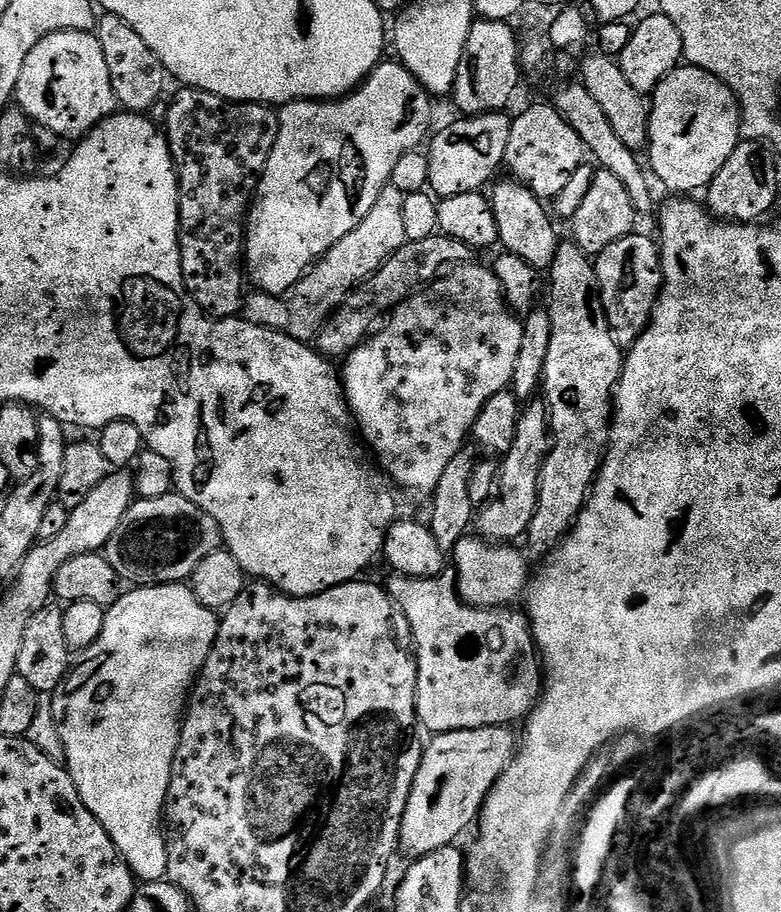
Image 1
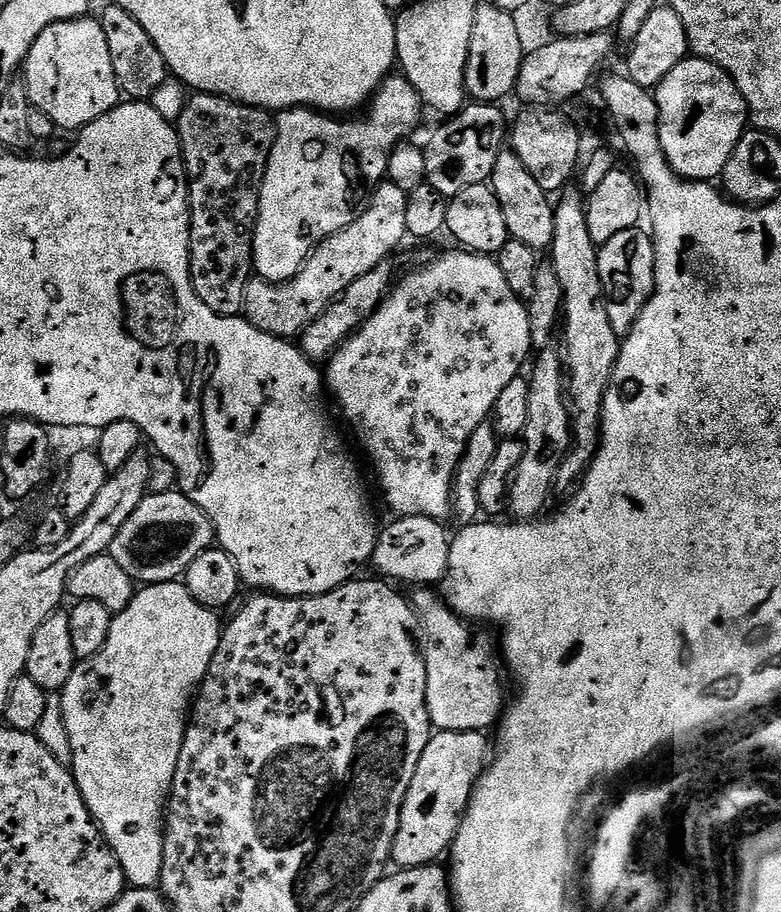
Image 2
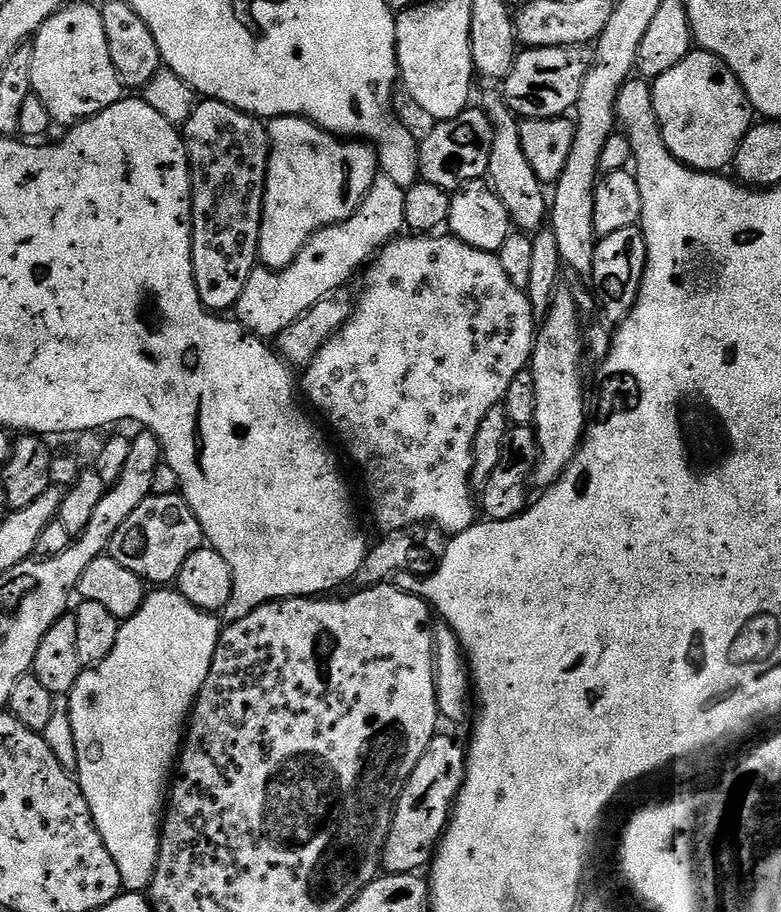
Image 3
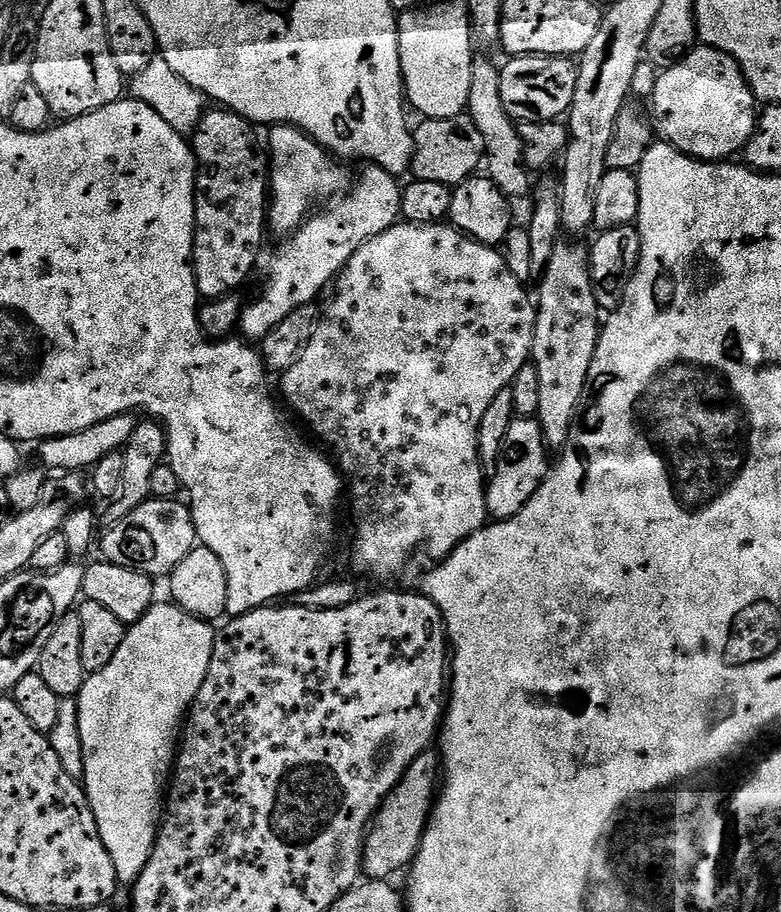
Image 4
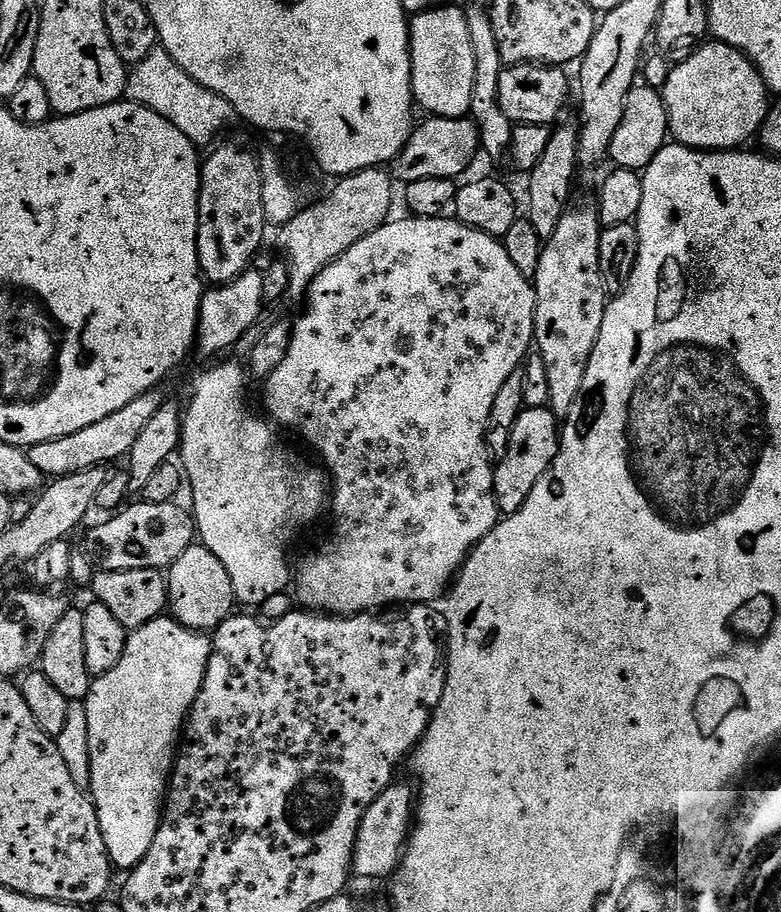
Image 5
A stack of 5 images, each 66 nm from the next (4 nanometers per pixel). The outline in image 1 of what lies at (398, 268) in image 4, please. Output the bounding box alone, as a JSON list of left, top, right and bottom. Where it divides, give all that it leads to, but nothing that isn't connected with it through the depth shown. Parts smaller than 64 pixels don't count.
[342,262,523,494]

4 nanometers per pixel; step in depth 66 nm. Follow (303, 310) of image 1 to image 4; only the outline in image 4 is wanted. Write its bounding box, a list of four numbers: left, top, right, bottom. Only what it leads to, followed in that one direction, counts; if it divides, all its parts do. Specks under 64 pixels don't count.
[238,166,401,342]

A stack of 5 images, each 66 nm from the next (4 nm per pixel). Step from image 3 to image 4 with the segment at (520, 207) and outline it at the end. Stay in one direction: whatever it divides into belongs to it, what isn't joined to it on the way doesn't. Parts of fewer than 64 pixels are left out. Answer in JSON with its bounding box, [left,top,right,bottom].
[467,55,533,198]

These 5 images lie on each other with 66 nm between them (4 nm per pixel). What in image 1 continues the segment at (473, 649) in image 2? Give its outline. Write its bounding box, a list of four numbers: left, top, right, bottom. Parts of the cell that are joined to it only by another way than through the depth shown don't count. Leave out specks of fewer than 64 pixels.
[386,574,542,734]

